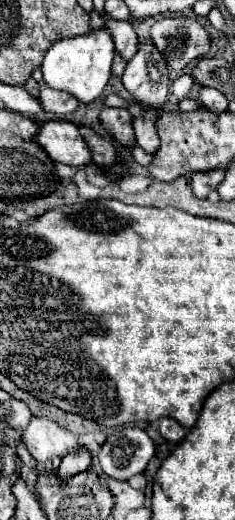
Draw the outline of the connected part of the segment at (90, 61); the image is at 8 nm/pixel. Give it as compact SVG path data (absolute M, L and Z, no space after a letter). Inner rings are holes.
M94 29L88 35L78 35L78 37L70 37L64 41L56 41L48 49L48 53L42 61L42 67L40 67L44 71L44 83L50 85L52 89L68 91L80 103L88 105L102 95L102 91L110 79L112 53L114 53L114 43L106 29Z

